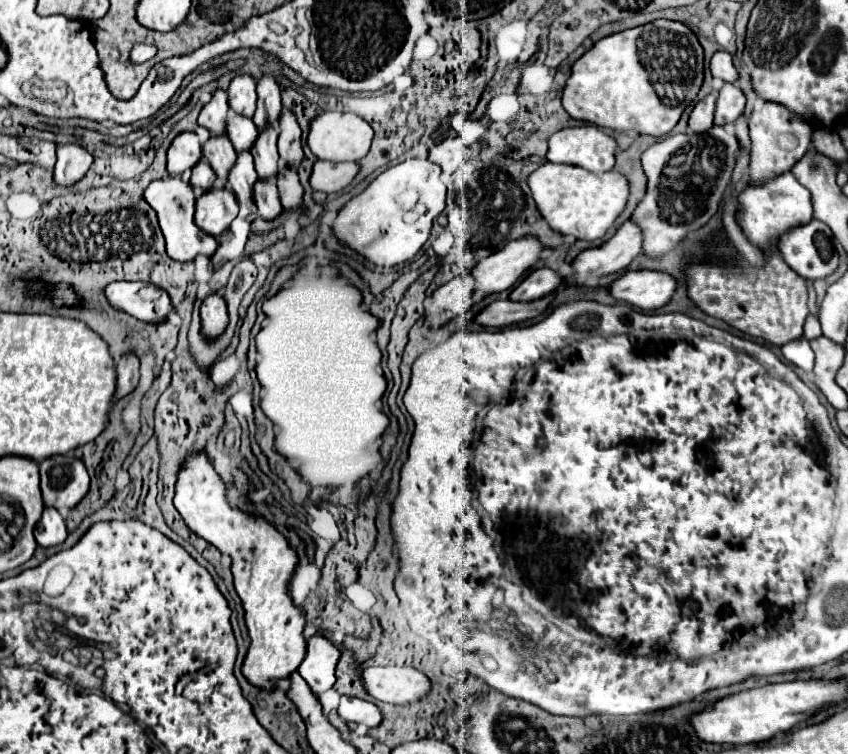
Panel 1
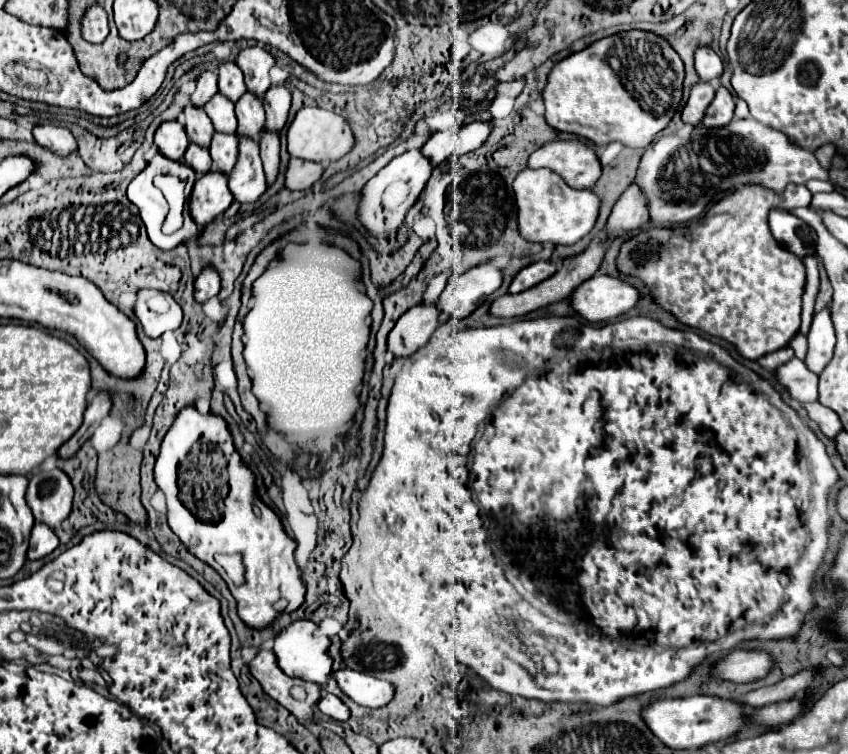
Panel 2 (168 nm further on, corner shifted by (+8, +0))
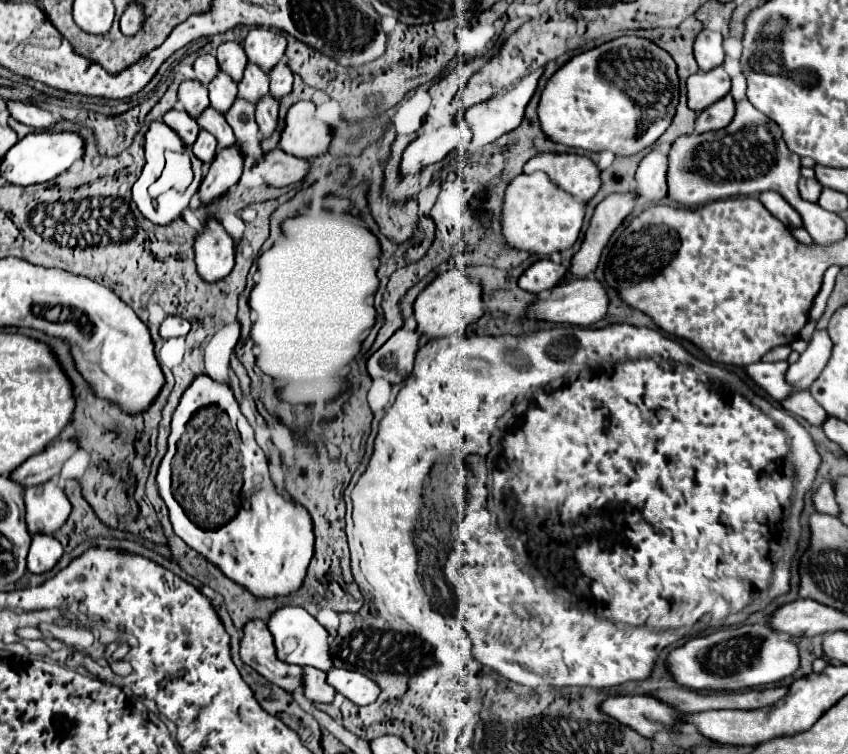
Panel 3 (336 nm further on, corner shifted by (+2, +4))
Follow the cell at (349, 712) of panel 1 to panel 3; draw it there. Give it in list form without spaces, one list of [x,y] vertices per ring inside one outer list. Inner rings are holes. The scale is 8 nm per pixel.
[[[303,666],[303,692],[311,702],[333,702],[335,696],[335,690],[325,682],[325,672],[311,666]]]

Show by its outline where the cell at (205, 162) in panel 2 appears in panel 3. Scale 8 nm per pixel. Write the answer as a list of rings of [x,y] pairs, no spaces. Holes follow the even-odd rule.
[[[201,130],[197,142],[193,144],[193,154],[195,154],[201,162],[209,164],[209,162],[215,158],[215,154],[217,154],[217,140],[215,140],[209,132]]]

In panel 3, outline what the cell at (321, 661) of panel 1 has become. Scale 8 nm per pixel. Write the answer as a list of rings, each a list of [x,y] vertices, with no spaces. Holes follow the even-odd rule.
[[[285,606],[275,610],[269,620],[267,628],[273,634],[277,656],[283,662],[289,664],[299,664],[299,666],[315,666],[319,670],[329,670],[331,668],[331,656],[329,656],[329,644],[327,644],[327,630],[301,606]],[[287,642],[295,642],[293,646]]]

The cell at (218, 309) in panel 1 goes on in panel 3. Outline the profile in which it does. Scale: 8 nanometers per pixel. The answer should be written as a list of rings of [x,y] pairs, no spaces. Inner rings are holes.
[[[209,216],[193,244],[197,272],[205,282],[217,282],[233,270],[233,246],[235,242],[223,224]]]

